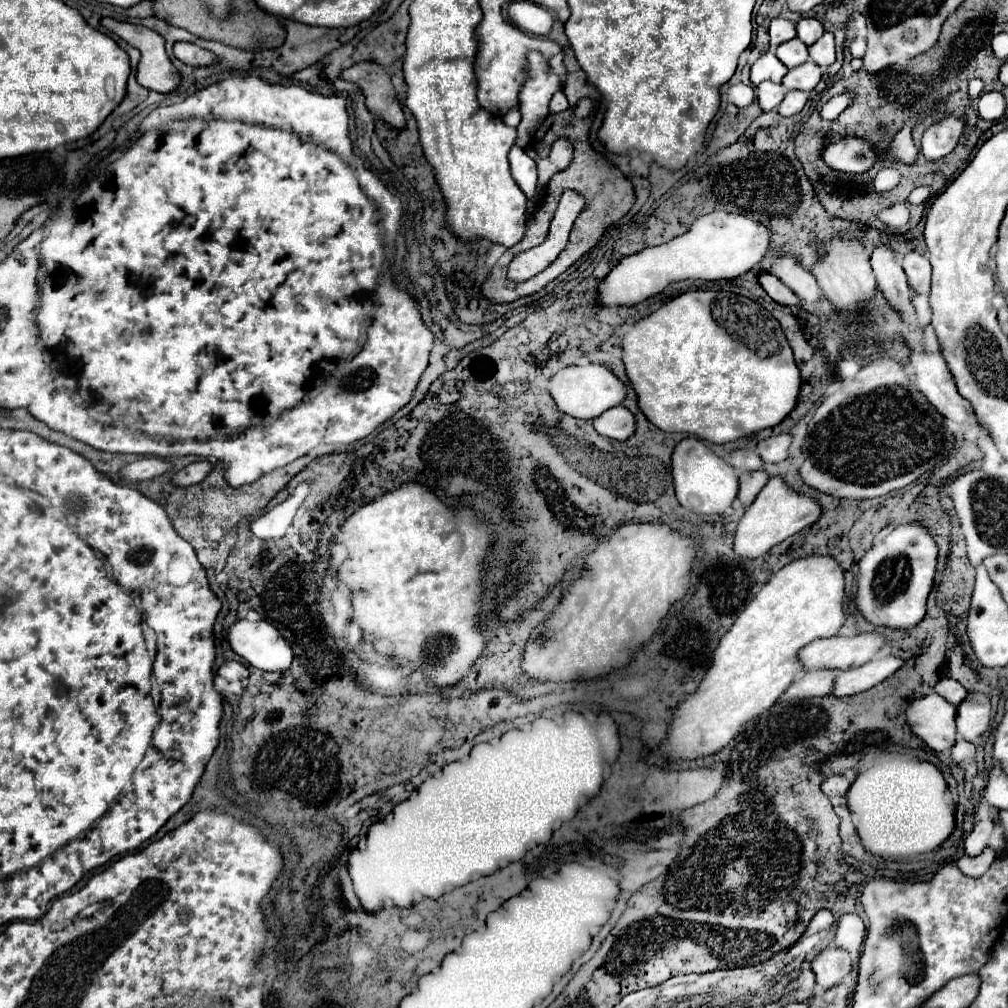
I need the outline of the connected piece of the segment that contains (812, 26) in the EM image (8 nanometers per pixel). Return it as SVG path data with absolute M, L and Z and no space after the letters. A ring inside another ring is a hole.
M803 17L795 23L795 29L797 29L797 37L805 43L805 45L813 45L823 33L823 25L817 21L817 19L811 19L811 17Z

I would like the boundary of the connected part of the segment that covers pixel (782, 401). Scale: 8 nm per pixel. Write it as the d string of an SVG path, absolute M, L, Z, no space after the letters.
M687 291L687 293L681 293L679 297L663 303L651 315L639 319L627 331L627 335L623 337L621 347L623 347L625 373L631 381L631 387L637 393L639 409L645 413L647 421L657 425L661 431L689 433L689 435L693 435L697 439L705 439L709 443L727 443L727 441L735 441L735 439L753 435L761 429L779 425L797 403L797 395L799 395L799 387L801 387L801 375L799 375L799 369L795 365L793 351L791 351L791 347L789 347L789 343L787 343L787 339L781 331L781 325L765 307L761 307L759 303L755 303L755 301L751 301L743 295L735 295L735 293L729 293L729 291Z

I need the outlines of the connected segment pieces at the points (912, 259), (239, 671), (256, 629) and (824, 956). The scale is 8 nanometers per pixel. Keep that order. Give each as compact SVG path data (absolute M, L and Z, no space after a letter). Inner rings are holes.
M911 251L903 257L903 269L907 273L909 285L919 295L927 295L931 287L931 263L927 255L921 255L919 251Z
M225 661L217 673L225 677L227 681L245 681L249 677L249 671L239 663L239 661Z
M241 619L233 627L229 627L227 641L229 641L231 649L239 657L243 657L245 661L249 661L253 667L257 667L261 671L285 671L285 669L289 669L291 659L293 659L293 651L287 645L287 641L267 621L255 621L255 623L251 623L247 619Z
M827 947L813 959L813 973L819 989L831 989L851 973L851 957L843 949Z

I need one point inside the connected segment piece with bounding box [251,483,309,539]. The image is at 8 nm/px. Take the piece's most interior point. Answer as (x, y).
(274, 524)

